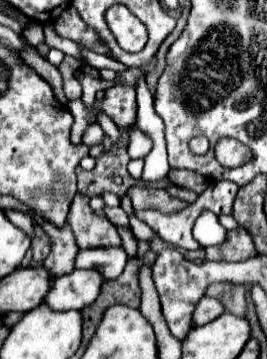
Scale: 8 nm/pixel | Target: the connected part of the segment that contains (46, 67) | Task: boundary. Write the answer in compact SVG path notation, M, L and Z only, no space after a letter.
M27 46L25 50L21 50L21 56L23 56L23 60L53 88L53 94L57 96L57 100L59 100L61 104L67 104L67 98L65 98L65 94L63 94L63 78L61 78L61 74L59 74L59 70L57 70L51 62L43 60L43 58L35 52L33 46Z

